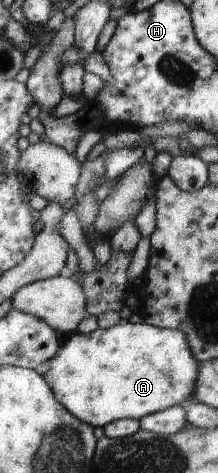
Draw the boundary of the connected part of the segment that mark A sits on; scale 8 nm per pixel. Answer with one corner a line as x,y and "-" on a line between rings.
123,320
107,330
97,328
89,334
72,334
47,364
49,369
43,376
55,392
55,398
83,422
102,428
116,420
141,420
148,414
174,406
184,406
186,402
190,402
192,396
194,397
200,370
200,363
184,330
161,328
147,323
134,324

